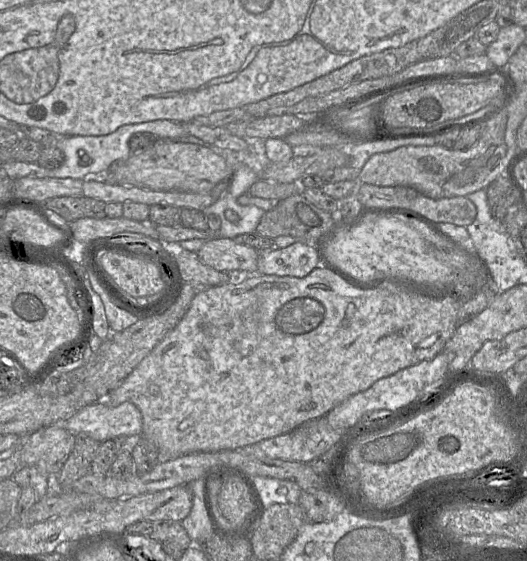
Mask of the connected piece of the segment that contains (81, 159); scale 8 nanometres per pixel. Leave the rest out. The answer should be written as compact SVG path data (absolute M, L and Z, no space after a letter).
M155 120L123 125L108 135L56 137L56 147L63 152L64 162L59 167L49 170L49 177L87 179L96 173L105 172L116 162L123 162L131 157L129 140L134 134L146 132L159 137L178 139L188 135L185 132L184 123L171 120Z

